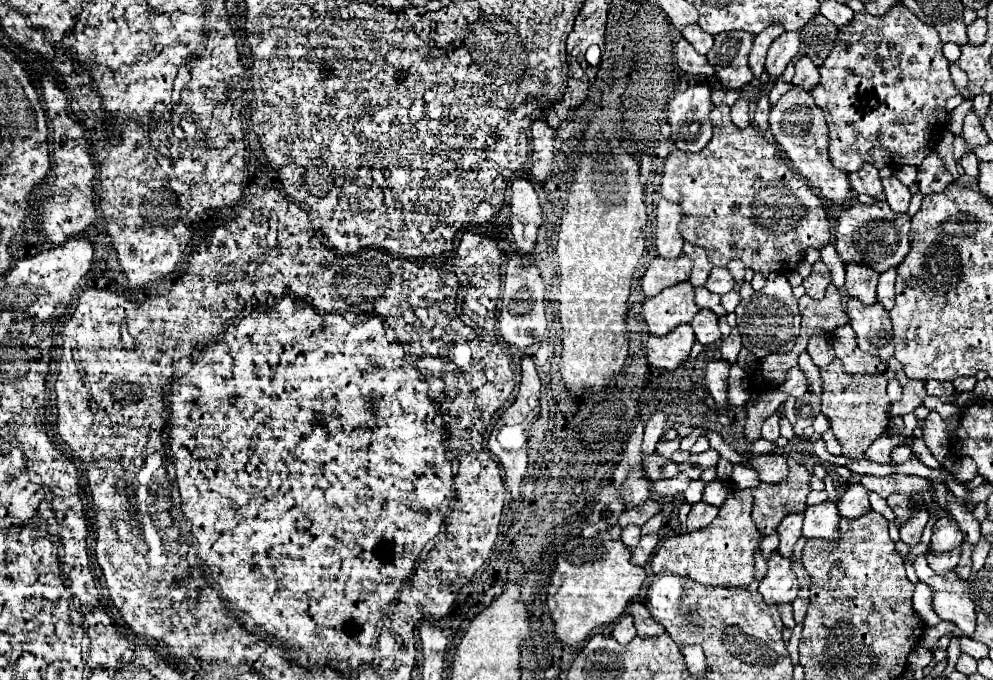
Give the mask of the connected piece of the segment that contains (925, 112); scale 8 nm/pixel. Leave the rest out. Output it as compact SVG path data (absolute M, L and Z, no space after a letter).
M904 4L892 6L884 16L856 14L852 22L840 28L836 46L820 66L820 82L810 90L816 106L826 114L830 128L828 154L832 164L844 172L856 172L870 162L876 168L884 166L918 166L934 148L946 130L946 102L958 94L950 78L950 64L942 54L942 40L938 32L914 16Z

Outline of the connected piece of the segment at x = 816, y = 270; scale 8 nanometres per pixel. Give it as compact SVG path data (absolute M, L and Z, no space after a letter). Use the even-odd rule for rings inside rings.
M818 260L812 266L812 272L808 278L804 278L806 294L812 296L812 298L822 298L828 284L830 284L830 270L824 268L824 262L822 260Z

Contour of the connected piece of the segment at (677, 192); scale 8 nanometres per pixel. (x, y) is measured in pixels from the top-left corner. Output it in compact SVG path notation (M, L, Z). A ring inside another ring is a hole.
M728 104L714 106L710 120L714 126L714 136L706 148L696 154L684 150L674 150L672 160L664 164L664 178L660 192L666 200L678 202L682 206L680 234L686 242L702 246L714 266L726 266L728 260L738 258L752 268L768 276L770 272L792 272L798 262L804 260L808 248L824 248L830 244L830 224L824 210L824 202L814 194L804 180L788 166L780 148L762 136L756 128L738 128L730 120L724 126L724 114L730 114Z

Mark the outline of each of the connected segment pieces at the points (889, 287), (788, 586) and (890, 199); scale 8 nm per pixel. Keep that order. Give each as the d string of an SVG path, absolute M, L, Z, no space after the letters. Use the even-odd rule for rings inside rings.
M888 268L888 272L882 272L878 280L878 302L886 310L892 310L894 306L894 280L896 280L896 268Z
M774 552L768 560L768 572L762 578L758 592L766 604L792 602L798 594L798 580L790 568L790 560Z
M896 176L884 178L882 180L884 186L884 194L886 194L886 202L890 204L890 208L894 212L908 212L908 202L912 198L912 192L908 186L904 186L900 180L896 180Z

